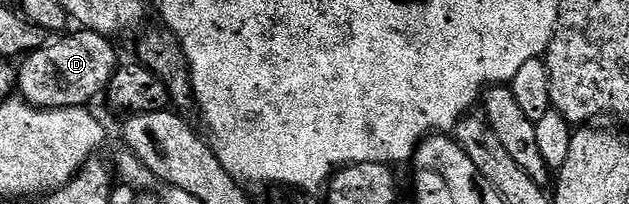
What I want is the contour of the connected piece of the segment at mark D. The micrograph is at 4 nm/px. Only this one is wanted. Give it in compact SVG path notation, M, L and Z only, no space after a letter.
M78 29L75 32L75 35L55 38L58 39L55 43L54 40L47 42L45 47L29 52L21 60L17 90L30 106L44 111L86 107L109 88L110 79L120 66L118 55L110 44L113 42L95 31Z

